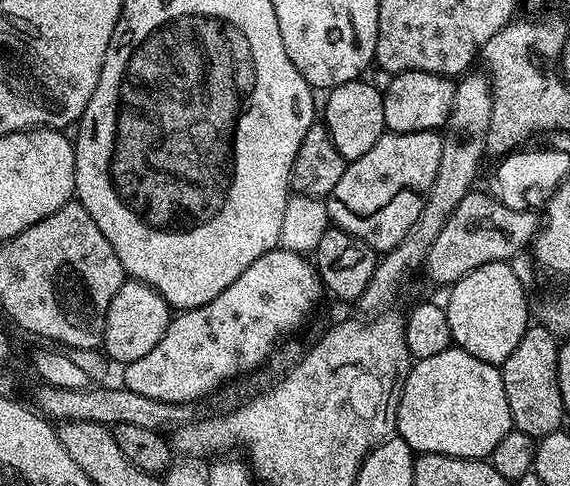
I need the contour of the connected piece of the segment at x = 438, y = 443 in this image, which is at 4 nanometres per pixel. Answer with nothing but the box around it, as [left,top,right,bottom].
[396,345,513,460]

